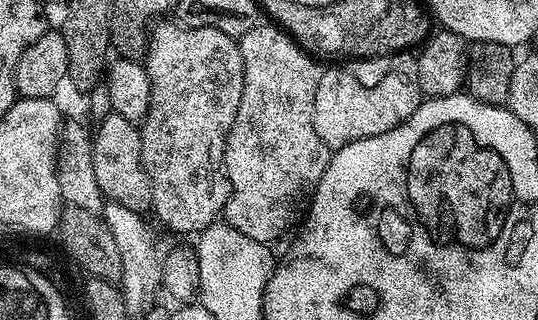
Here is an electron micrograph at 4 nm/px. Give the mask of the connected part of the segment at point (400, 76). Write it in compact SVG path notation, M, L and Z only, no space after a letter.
M417 63L402 64L394 68L379 84L361 84L342 66L325 69L316 86L314 103L314 125L316 134L332 150L360 142L360 138L372 138L400 126L422 105L424 99L420 90Z

